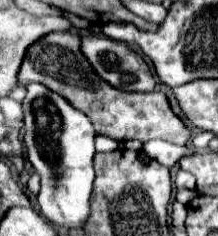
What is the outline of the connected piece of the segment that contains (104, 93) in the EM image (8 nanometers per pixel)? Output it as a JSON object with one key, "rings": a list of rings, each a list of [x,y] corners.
{"rings":[[[73,32],[47,34],[45,38],[41,38],[41,42],[35,42],[25,54],[25,62],[21,64],[19,70],[19,82],[21,84],[41,82],[51,90],[57,90],[63,98],[69,98],[73,106],[81,108],[89,116],[97,134],[109,136],[117,142],[125,140],[147,142],[151,138],[161,138],[177,146],[185,146],[193,136],[193,130],[185,126],[183,120],[171,110],[171,104],[163,92],[117,90],[103,78],[99,78],[93,72],[89,60],[81,54],[81,36]]]}

